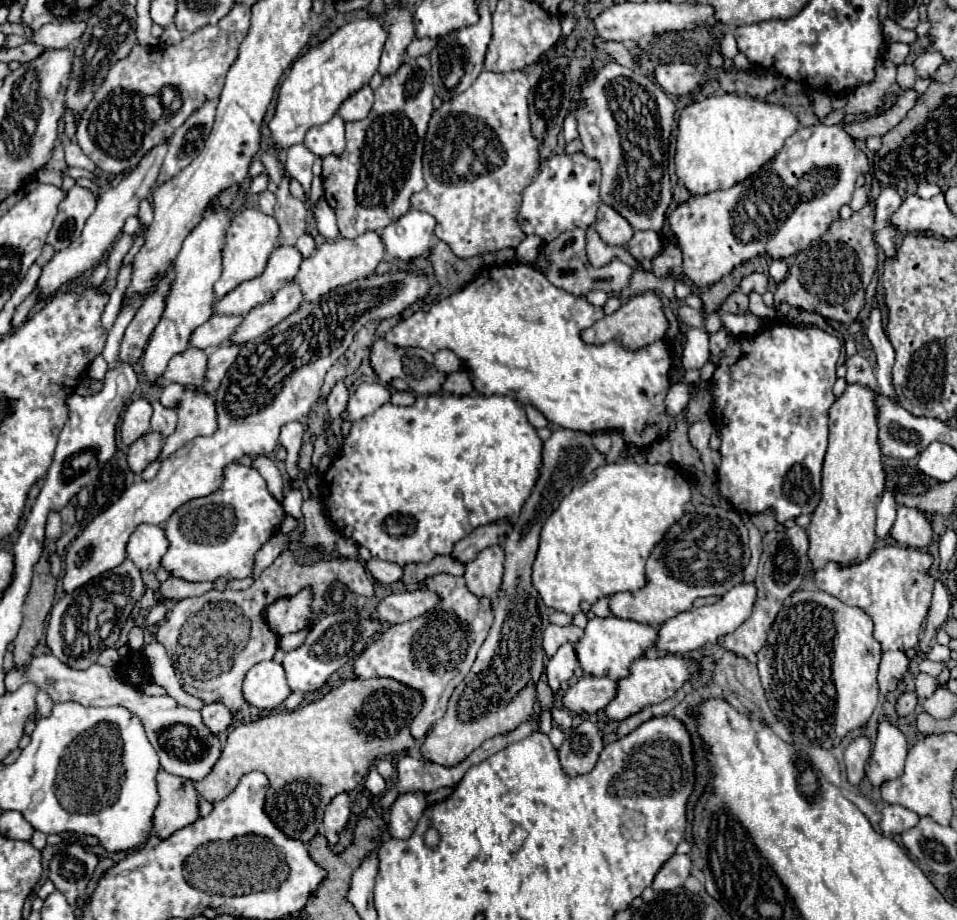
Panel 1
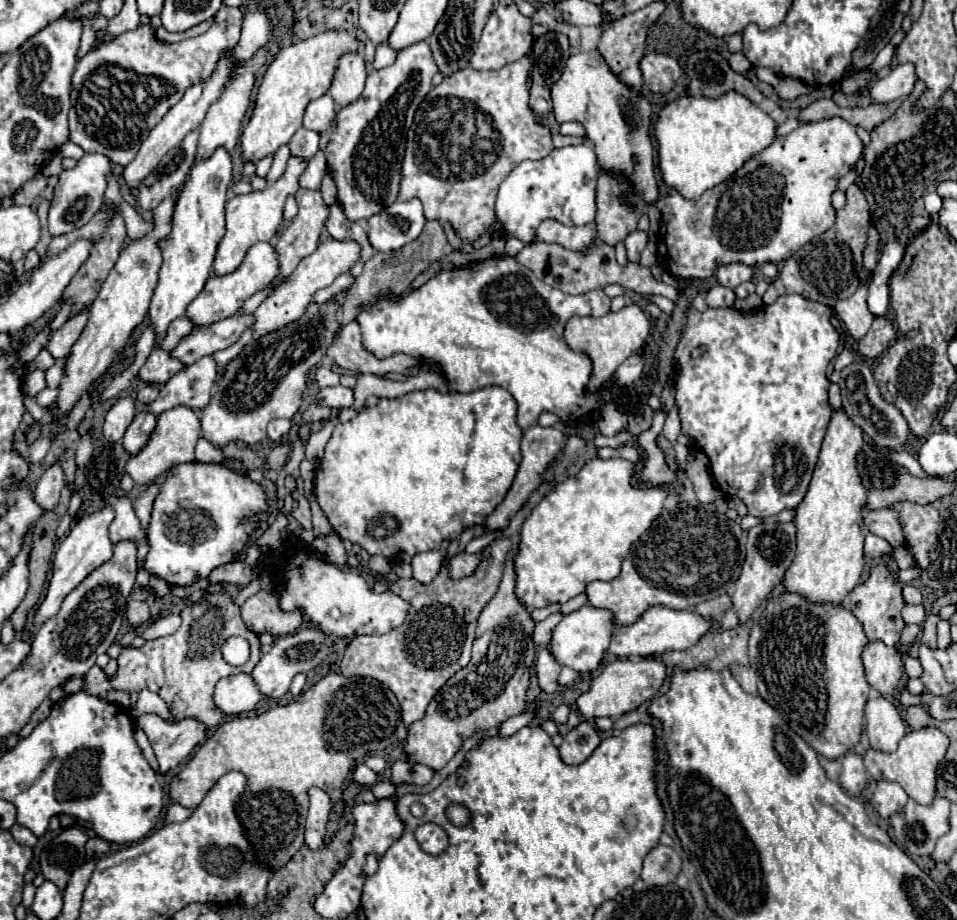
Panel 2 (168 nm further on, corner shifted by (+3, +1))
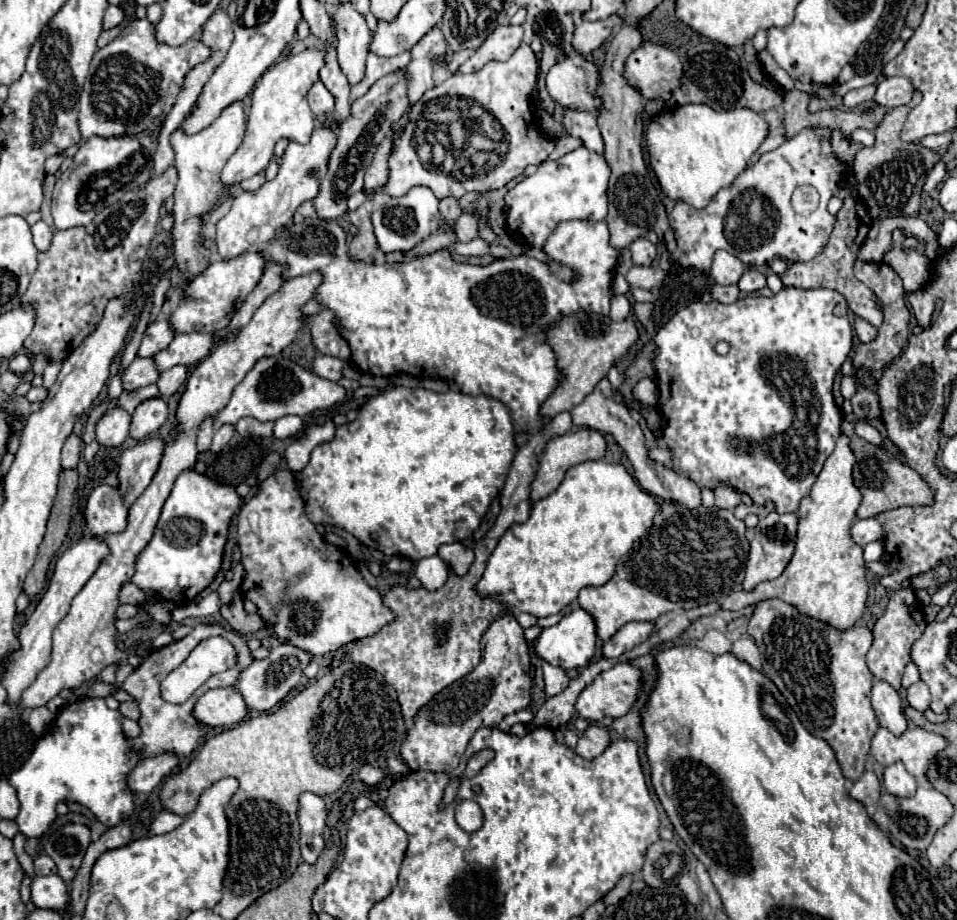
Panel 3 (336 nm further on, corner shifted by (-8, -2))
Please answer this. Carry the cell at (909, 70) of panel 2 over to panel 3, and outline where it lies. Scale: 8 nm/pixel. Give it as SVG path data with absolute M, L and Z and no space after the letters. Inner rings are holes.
M897 76L897 78L883 78L877 84L873 100L885 108L895 108L907 104L911 96L913 96L913 86L909 84L909 80Z

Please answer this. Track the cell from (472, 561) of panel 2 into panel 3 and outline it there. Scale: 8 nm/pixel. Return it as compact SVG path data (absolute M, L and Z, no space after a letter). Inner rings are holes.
M461 542L439 546L437 556L441 556L447 564L451 564L453 572L465 572L465 568L469 568L469 564L473 562L473 550Z

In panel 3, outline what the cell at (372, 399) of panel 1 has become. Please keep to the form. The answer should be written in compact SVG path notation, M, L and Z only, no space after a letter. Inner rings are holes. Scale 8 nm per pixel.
M265 356L253 366L253 370L243 378L243 382L239 382L235 386L229 404L215 418L213 426L219 428L223 424L237 424L237 420L243 416L253 416L259 422L277 420L287 414L305 416L305 414L311 414L321 408L331 408L333 404L341 402L343 398L345 398L345 388L339 386L337 382L317 376L315 372L299 366L291 358Z

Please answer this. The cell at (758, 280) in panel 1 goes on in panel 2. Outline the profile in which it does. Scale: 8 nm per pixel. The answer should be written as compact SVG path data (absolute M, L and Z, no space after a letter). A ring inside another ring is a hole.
M722 265L716 269L716 277L720 285L736 289L744 281L752 281L752 267L748 265Z

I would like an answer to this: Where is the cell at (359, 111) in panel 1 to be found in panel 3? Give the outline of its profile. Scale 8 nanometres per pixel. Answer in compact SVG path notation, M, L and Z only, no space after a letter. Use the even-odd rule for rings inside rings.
M343 2L333 14L337 34L337 58L349 84L357 84L365 74L365 58L369 54L369 36L365 18L355 10L353 2Z

